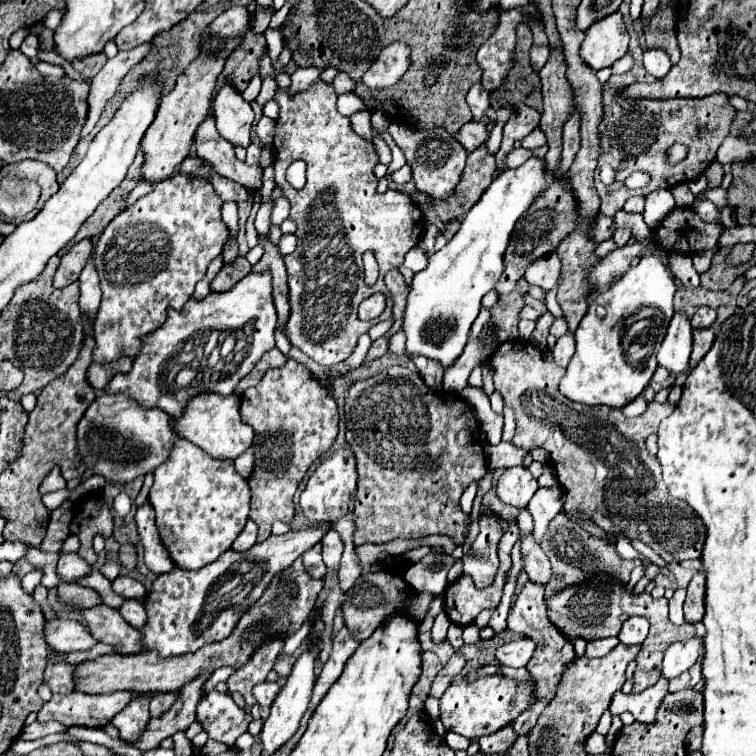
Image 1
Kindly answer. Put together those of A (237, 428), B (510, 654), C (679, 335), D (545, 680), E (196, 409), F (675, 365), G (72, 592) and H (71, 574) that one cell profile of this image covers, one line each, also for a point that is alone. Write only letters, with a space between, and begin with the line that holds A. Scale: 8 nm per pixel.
A E
B
C F
D
G
H

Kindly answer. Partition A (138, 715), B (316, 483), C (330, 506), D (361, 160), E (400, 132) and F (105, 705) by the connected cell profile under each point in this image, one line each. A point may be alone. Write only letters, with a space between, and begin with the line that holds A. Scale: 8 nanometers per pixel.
A
B C
D
E
F

